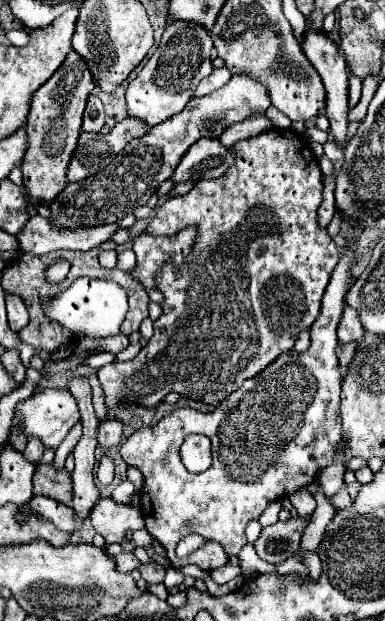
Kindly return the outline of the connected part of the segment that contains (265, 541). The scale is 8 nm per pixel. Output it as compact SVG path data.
M290 518L286 522L276 522L266 526L260 538L254 542L256 554L272 564L282 564L298 550L302 530L306 528L310 518Z

